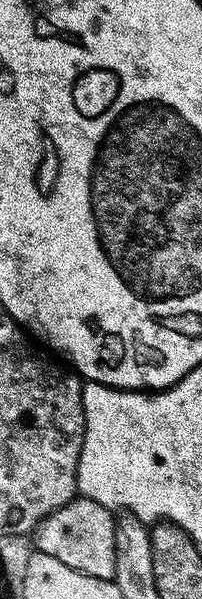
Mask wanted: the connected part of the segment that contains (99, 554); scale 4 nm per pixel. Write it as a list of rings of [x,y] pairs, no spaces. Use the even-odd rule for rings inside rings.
[[[77,497],[62,505],[54,513],[50,513],[35,529],[36,551],[46,553],[62,565],[70,565],[70,569],[78,569],[78,573],[86,573],[86,577],[115,580],[114,533],[117,516],[109,508],[98,505],[98,501]]]

